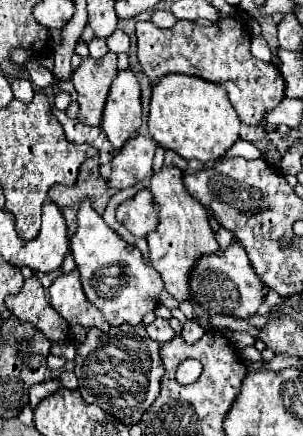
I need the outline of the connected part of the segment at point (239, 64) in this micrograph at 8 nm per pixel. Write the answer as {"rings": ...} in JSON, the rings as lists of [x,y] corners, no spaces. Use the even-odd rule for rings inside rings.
{"rings":[[[225,17],[225,19],[211,23],[209,27],[199,27],[193,21],[177,21],[177,25],[171,29],[159,29],[151,21],[137,21],[137,47],[139,47],[137,59],[139,59],[145,75],[151,81],[157,81],[159,77],[163,77],[167,73],[185,73],[185,75],[195,75],[195,77],[219,83],[225,87],[239,119],[245,125],[261,125],[263,113],[283,101],[285,81],[283,81],[283,75],[279,73],[277,65],[259,61],[249,53],[249,43],[251,43],[251,33],[241,17]]]}

